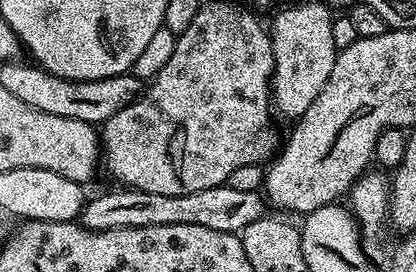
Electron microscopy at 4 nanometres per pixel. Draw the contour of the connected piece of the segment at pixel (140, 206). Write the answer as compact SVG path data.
M123 185L115 189L117 191L104 191L93 199L91 196L85 202L78 220L80 226L91 231L105 231L150 225L202 225L206 229L239 233L246 225L250 225L250 221L258 221L265 214L260 191L243 191L227 185L181 195L146 193Z

